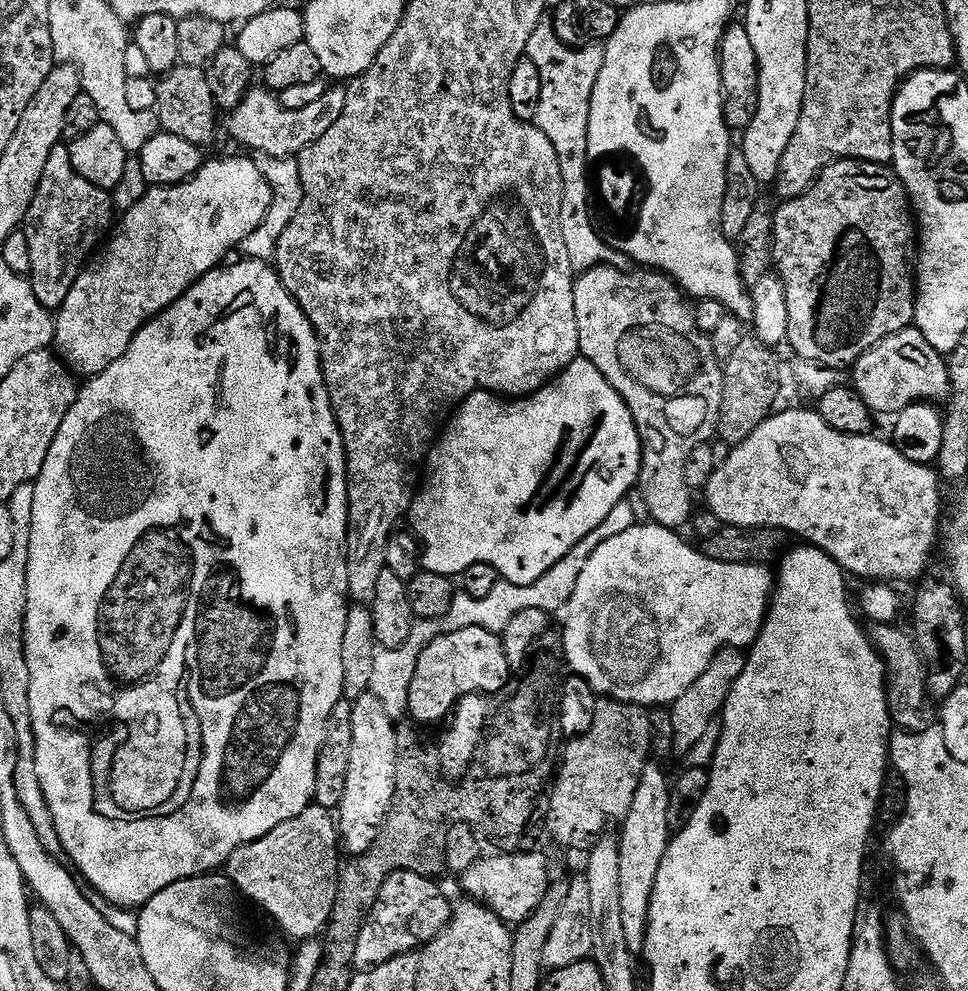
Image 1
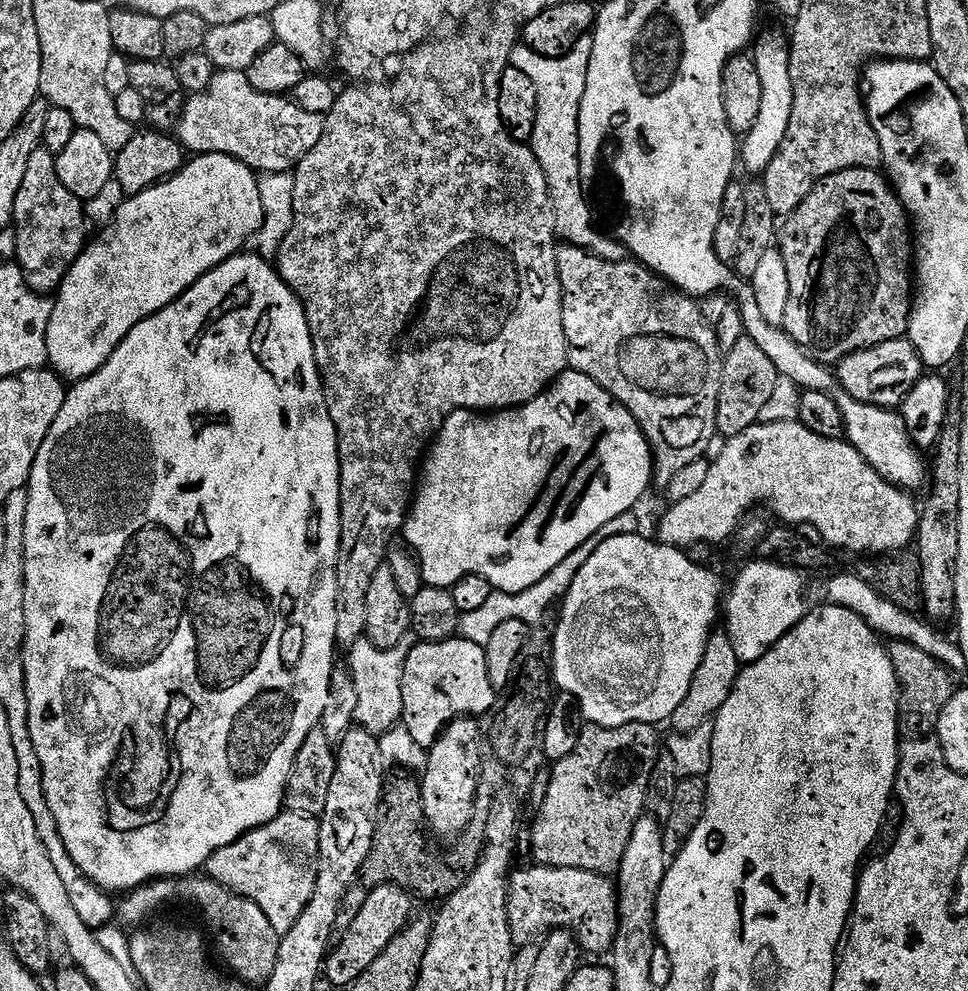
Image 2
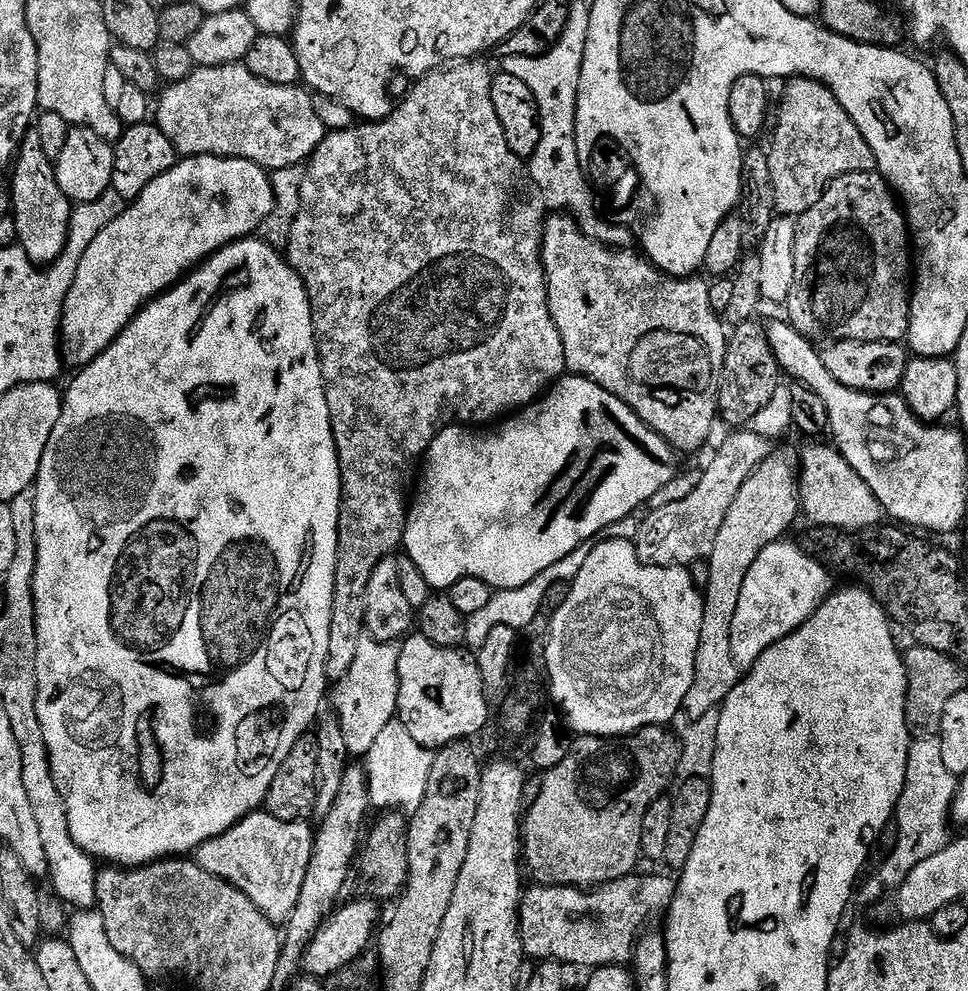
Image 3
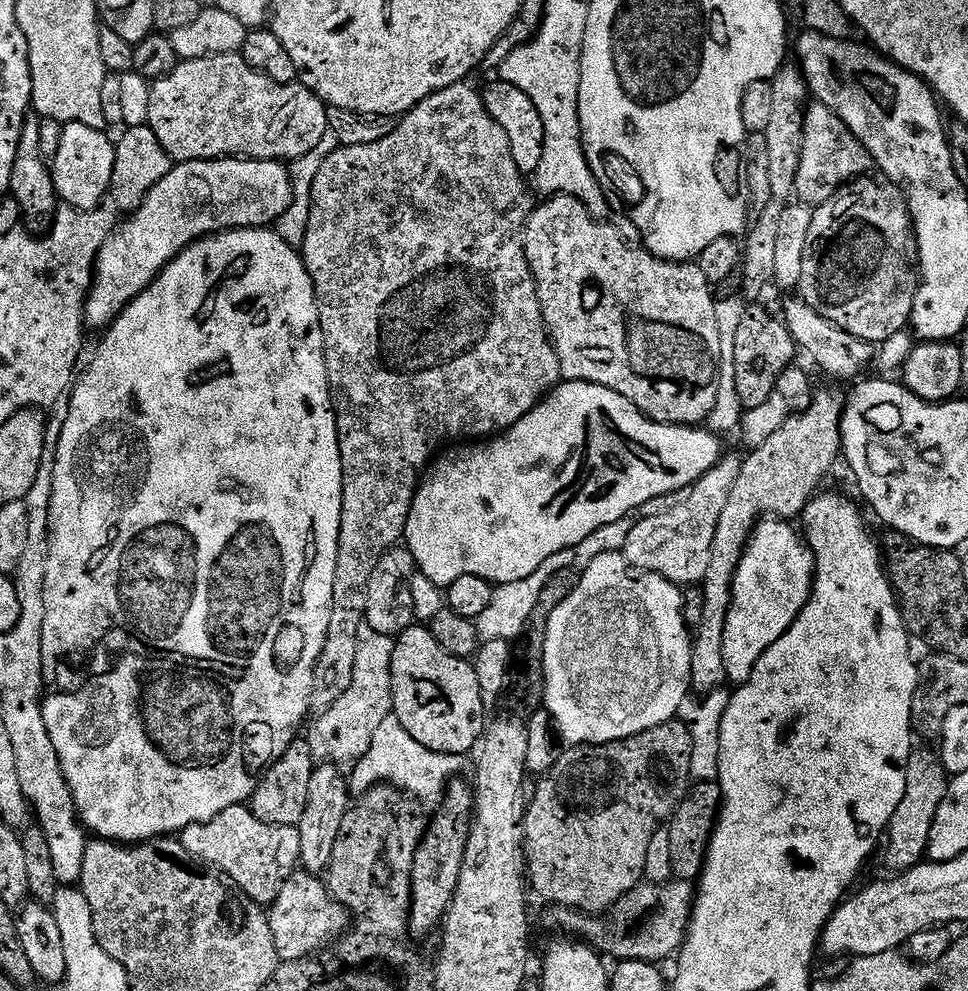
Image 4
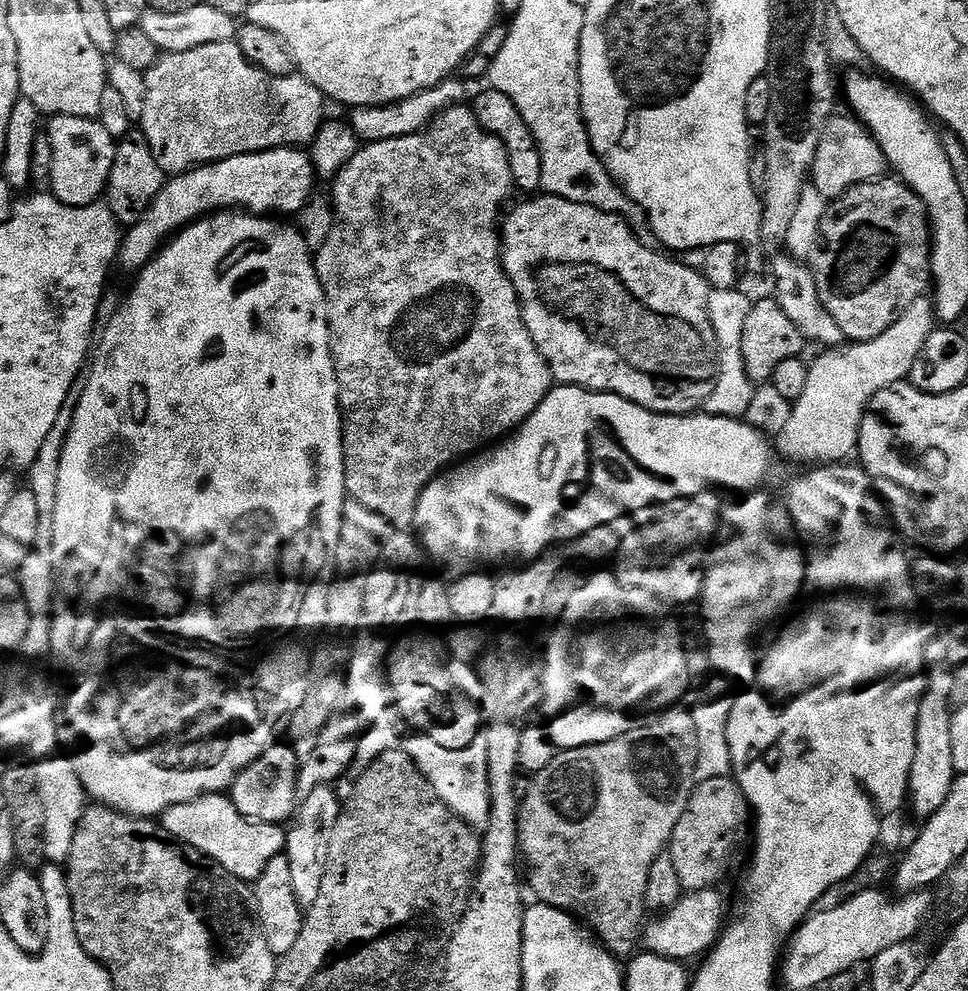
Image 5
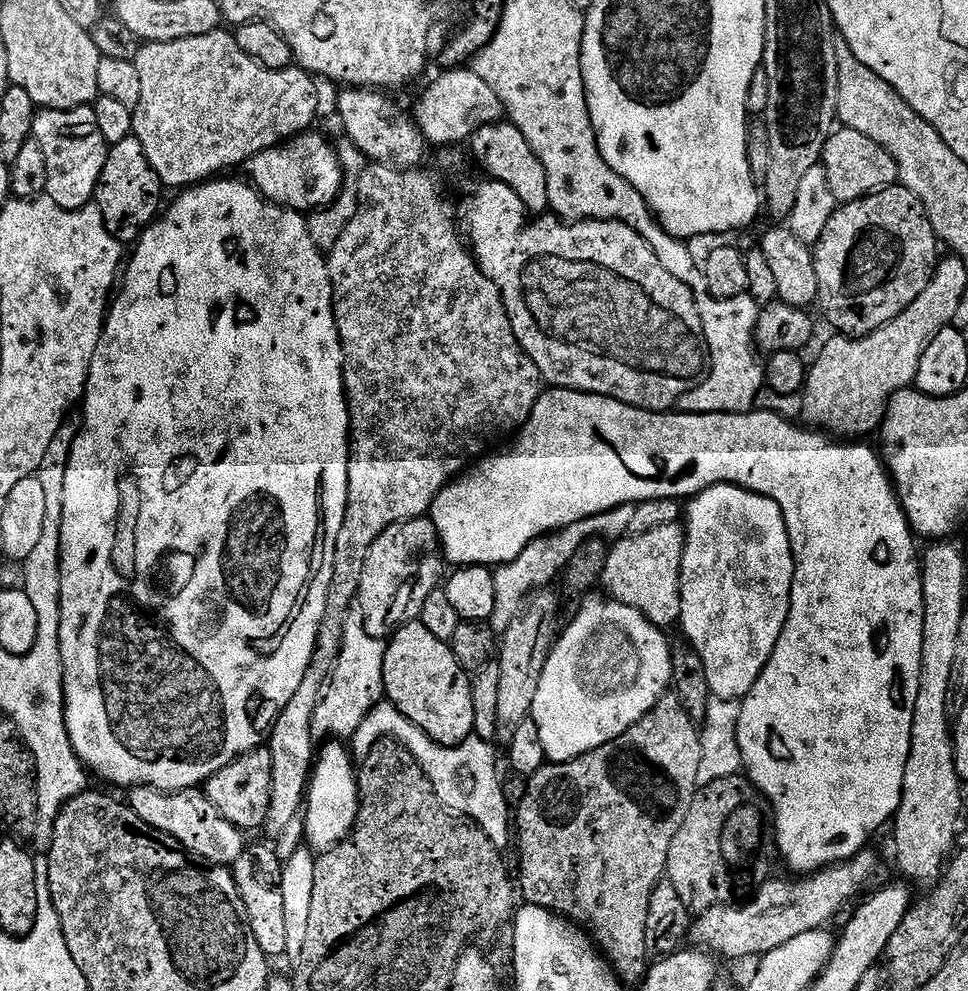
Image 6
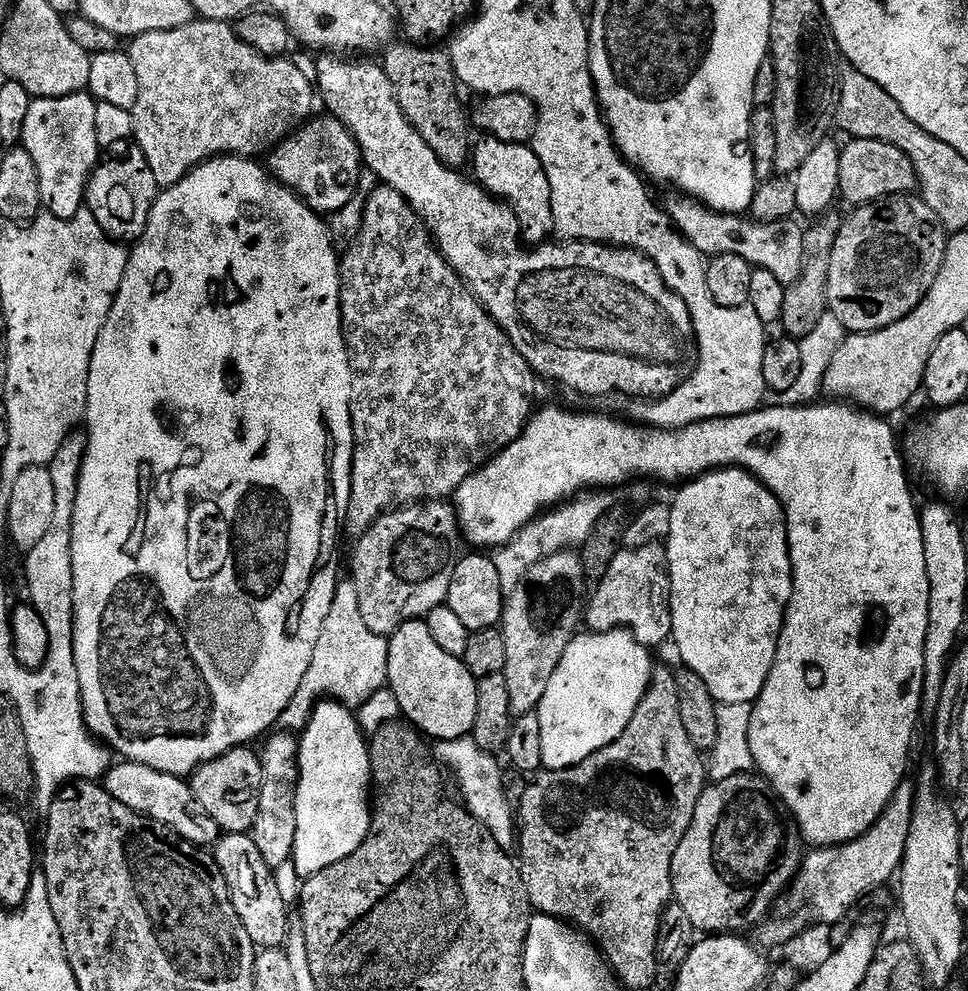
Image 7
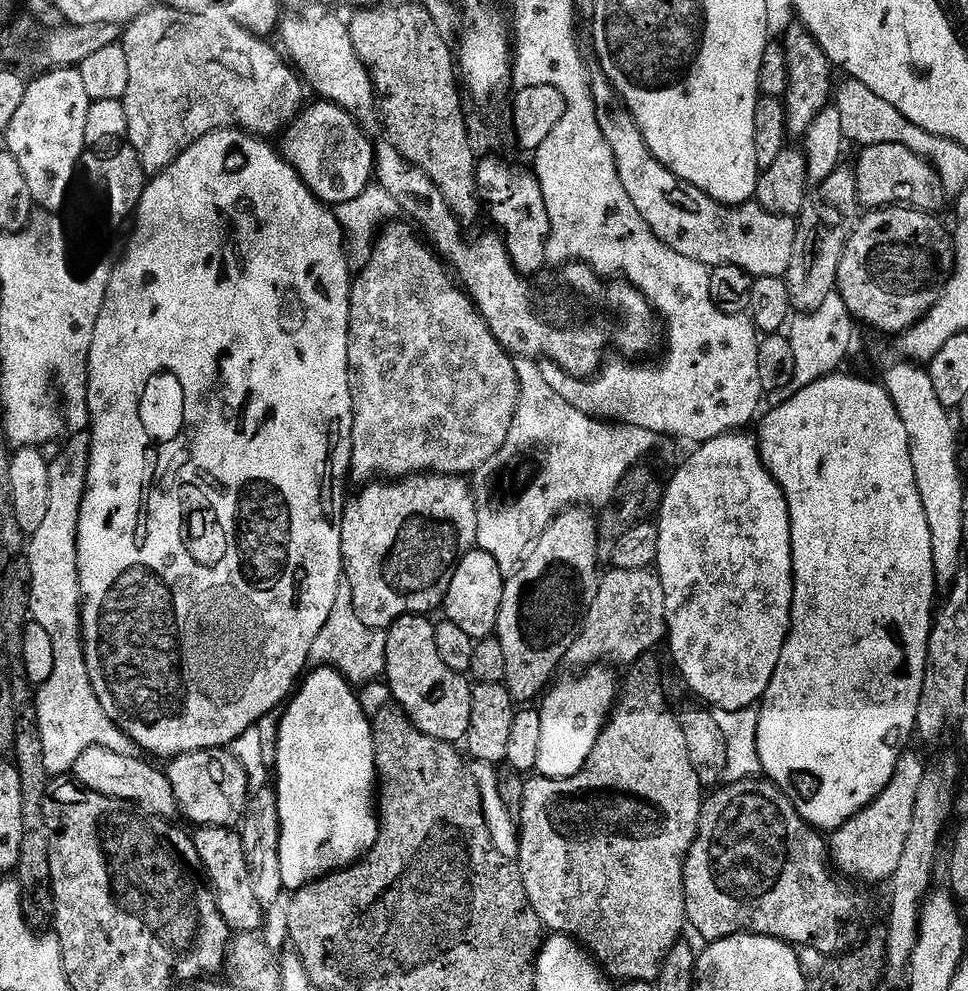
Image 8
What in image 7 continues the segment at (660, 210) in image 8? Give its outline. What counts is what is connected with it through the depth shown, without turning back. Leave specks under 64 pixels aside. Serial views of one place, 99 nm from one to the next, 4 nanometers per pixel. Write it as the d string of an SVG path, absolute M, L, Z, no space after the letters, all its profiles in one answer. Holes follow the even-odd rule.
M676 194L668 206L666 204L666 215L672 227L706 258L738 255L753 269L770 270L770 274L774 274L774 278L778 278L778 282L785 286L792 284L802 274L804 228L796 225L795 219L760 224L740 214L716 212L687 194Z

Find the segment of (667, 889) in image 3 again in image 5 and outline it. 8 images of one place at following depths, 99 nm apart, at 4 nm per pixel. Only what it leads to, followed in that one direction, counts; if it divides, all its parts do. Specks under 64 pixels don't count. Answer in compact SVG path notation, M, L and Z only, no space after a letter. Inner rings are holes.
M707 888L701 892L684 894L676 905L657 915L657 920L642 932L643 939L648 939L647 951L681 962L688 962L691 956L703 957L715 945L725 923L724 900L718 893L716 888Z

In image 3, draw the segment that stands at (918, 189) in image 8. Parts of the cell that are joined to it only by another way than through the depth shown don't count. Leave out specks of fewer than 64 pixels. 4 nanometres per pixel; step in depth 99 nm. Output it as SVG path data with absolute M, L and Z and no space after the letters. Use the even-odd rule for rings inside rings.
M792 78L787 81L784 88L784 97L779 97L778 108L780 104L780 113L775 113L774 128L776 124L776 133L772 136L772 145L767 145L770 164L770 177L774 186L774 202L776 203L775 211L781 216L790 216L799 218L822 198L824 189L832 181L837 180L840 176L854 174L855 172L874 172L877 171L874 150L862 138L858 126L846 114L846 110L834 98L834 94L825 84L818 80L806 80L803 78Z

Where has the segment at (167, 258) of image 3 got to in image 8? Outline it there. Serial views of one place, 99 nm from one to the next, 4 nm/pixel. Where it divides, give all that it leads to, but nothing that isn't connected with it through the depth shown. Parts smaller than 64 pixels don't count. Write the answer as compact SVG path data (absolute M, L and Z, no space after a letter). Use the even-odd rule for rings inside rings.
M309 103L288 125L282 136L282 155L323 204L337 206L353 202L373 183L376 148L360 136L364 135L360 123L349 112L336 104L315 103Z

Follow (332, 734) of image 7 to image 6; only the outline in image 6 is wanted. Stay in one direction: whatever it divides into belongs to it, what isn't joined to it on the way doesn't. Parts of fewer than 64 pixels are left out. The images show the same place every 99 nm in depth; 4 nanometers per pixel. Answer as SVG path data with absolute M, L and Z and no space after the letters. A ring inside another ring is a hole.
M328 742L319 749L314 767L308 781L306 793L306 811L303 813L304 834L307 843L317 853L328 851L342 843L356 825L359 813L359 786L357 784L357 765L352 765L352 756L340 742Z

